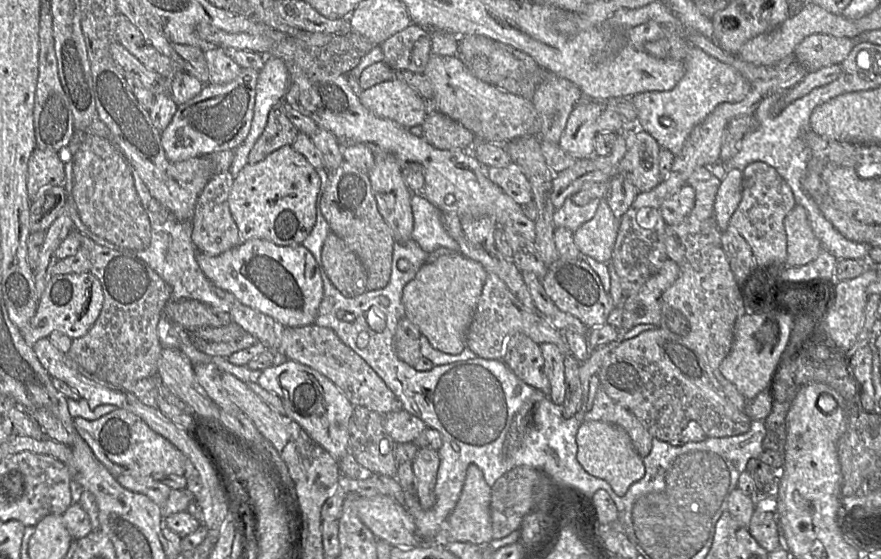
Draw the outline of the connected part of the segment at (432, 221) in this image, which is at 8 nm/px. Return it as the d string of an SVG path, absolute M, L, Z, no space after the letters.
M413 194L411 199L414 226L411 240L420 248L431 253L436 249L458 252L458 243L442 225L442 211L422 194Z

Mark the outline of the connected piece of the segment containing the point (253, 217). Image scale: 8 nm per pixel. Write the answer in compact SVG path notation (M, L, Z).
M291 145L277 149L256 164L245 166L236 175L228 199L242 241L258 238L279 246L301 245L315 225L320 188L321 178L316 169Z

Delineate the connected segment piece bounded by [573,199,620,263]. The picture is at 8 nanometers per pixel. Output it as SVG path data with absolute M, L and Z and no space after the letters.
M602 199L593 218L582 224L573 232L573 239L581 254L602 263L611 263L613 248L616 241L620 219L616 218L608 203Z

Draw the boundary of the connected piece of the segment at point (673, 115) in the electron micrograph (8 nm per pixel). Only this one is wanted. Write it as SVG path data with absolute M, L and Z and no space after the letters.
M691 44L684 63L686 72L672 90L644 92L632 97L632 102L638 113L637 124L635 125L637 129L649 133L662 149L667 149L674 155L680 153L692 130L700 124L716 106L726 102L740 102L752 88L750 83L734 67L708 55L693 44Z

